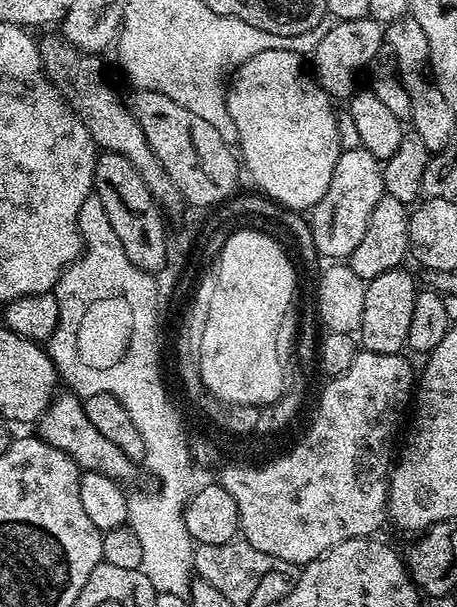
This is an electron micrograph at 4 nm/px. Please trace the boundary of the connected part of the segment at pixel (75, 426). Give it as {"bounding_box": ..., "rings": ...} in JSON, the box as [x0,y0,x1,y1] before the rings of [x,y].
{"bounding_box":[35,390,138,482],"rings":[[[65,390],[60,394],[54,395],[53,401],[41,419],[35,425],[36,435],[46,440],[51,446],[63,450],[77,464],[77,467],[86,472],[98,472],[107,474],[107,478],[118,482],[126,482],[137,472],[138,465],[119,446],[113,442],[107,442],[93,426],[91,420],[87,418],[85,406],[82,397],[74,394],[72,391]]]}

